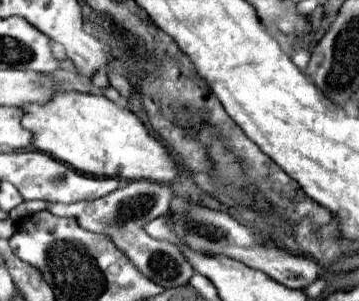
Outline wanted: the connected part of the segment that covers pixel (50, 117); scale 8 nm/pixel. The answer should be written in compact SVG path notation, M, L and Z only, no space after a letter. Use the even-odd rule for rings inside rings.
M55 91L47 103L25 103L21 109L21 125L23 129L31 131L31 145L43 153L49 153L51 157L69 163L73 169L95 175L95 177L121 177L121 179L147 179L157 183L169 183L177 177L175 163L171 161L167 149L161 141L149 135L147 127L141 123L139 117L135 117L129 109L109 101L103 95L87 95L77 91Z

